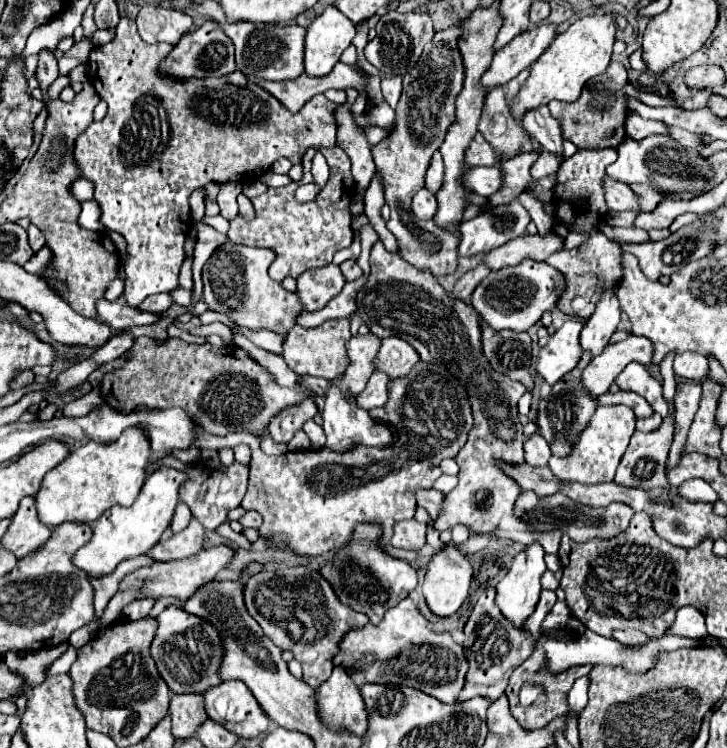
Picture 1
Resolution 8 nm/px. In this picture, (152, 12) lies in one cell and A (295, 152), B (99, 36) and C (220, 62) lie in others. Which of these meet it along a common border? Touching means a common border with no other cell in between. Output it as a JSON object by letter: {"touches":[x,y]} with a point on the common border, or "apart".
{"A":{"touches":[148,42]},"B":"apart","C":{"touches":[180,37]}}

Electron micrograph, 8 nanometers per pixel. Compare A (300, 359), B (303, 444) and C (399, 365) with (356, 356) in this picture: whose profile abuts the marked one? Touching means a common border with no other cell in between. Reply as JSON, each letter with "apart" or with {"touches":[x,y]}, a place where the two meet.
{"A":{"touches":[346,356]},"B":"apart","C":{"touches":[376,354]}}

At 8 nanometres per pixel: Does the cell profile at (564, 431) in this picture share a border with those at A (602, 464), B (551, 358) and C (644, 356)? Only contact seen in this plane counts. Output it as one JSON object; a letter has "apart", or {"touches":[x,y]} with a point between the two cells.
{"A":{"touches":[578,436]},"B":{"touches":[575,366]},"C":{"touches":[581,382]}}

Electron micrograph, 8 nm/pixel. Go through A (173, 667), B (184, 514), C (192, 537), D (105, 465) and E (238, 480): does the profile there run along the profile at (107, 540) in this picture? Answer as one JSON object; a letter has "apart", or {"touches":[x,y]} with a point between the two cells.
{"A":"apart","B":{"touches":[173,514]},"C":{"touches":[153,546]},"D":{"touches":[120,505]},"E":{"touches":[175,469]}}

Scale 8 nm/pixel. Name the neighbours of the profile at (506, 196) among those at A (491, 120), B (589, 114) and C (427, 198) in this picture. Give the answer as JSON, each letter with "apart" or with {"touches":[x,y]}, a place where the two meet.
{"A":{"touches":[517,154]},"B":"apart","C":"apart"}

